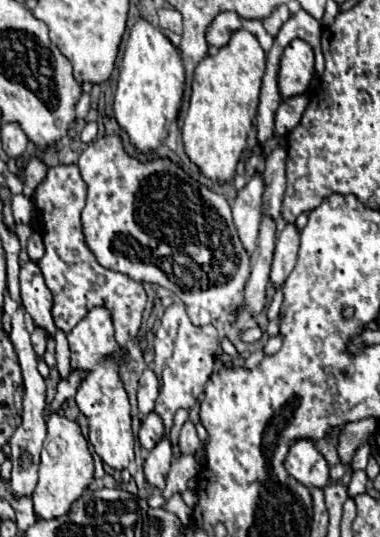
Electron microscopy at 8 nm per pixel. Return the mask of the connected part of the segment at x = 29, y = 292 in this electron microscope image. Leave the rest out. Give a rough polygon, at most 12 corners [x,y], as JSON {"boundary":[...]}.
{"boundary":[[37,262],[21,266],[25,310],[37,326],[55,336],[53,294]]}

